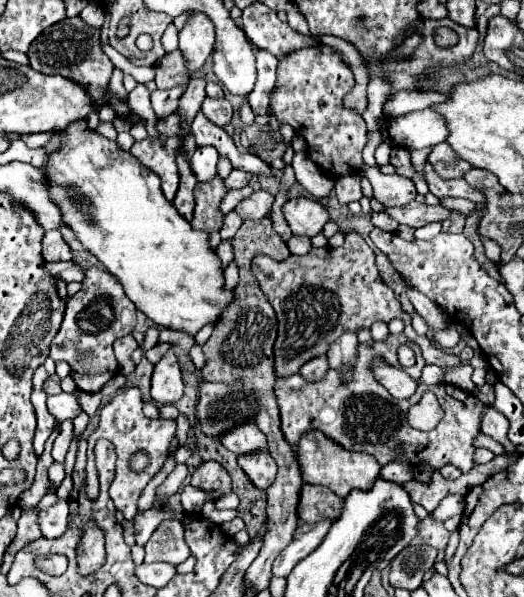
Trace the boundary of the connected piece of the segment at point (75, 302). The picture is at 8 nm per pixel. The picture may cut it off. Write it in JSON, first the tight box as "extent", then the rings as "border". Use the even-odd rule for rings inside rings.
{"extent":[51,263,137,393],"border":[[[75,263],[75,267],[85,271],[85,279],[81,281],[81,291],[71,295],[65,301],[65,315],[59,333],[51,343],[51,357],[55,361],[67,361],[71,365],[71,377],[77,383],[77,389],[97,393],[101,387],[119,371],[117,359],[113,355],[113,341],[117,337],[129,335],[137,325],[137,307],[127,299],[123,285],[111,275],[107,269],[97,265],[83,265]],[[89,307],[89,315],[83,311]],[[99,313],[99,319],[95,319]],[[85,357],[85,359],[77,359]]]}

